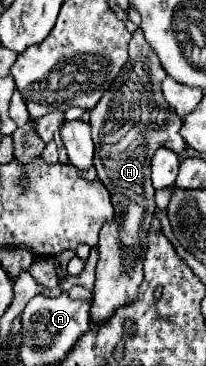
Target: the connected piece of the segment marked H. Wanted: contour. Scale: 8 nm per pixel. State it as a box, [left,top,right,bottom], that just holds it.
[90,30,186,324]

